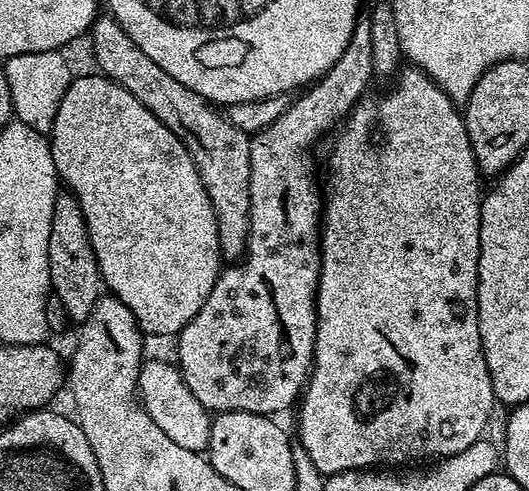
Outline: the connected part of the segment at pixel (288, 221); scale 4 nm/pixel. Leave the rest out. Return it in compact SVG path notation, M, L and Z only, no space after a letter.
M361 16L356 20L356 27L350 36L350 44L346 44L346 52L334 64L334 68L317 78L315 83L299 95L300 99L289 101L286 112L274 120L268 128L262 128L257 134L251 135L250 146L250 232L248 233L248 248L244 252L243 259L227 268L221 269L216 277L214 288L210 288L210 296L206 296L206 304L180 329L176 342L175 365L184 378L186 388L198 396L198 404L205 406L209 412L223 412L226 410L241 410L242 412L254 412L255 414L266 414L269 416L280 416L283 410L288 410L297 403L302 391L308 381L308 375L312 369L312 353L316 343L316 285L320 279L320 227L322 225L322 186L316 183L316 166L312 163L312 149L316 141L324 133L335 131L338 124L344 119L356 103L365 97L367 88L374 82L372 69L374 58L370 56L370 20Z

